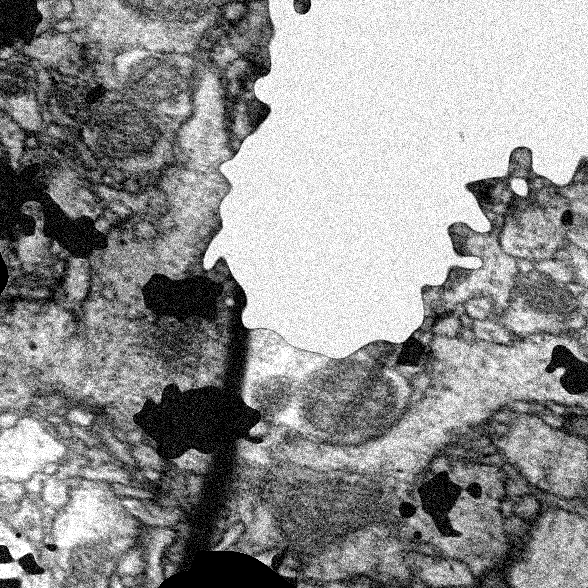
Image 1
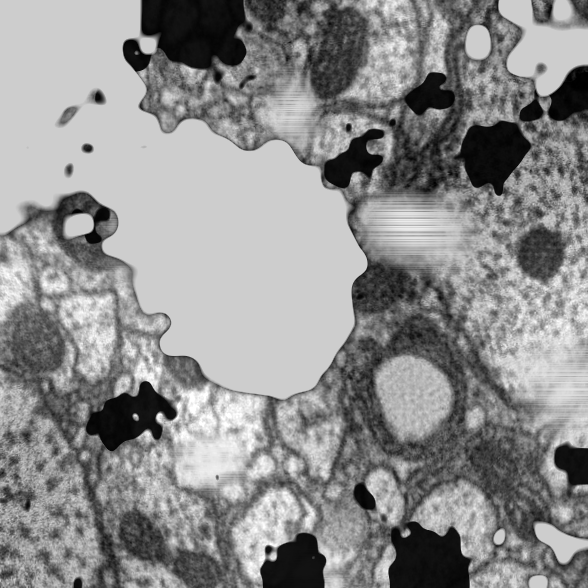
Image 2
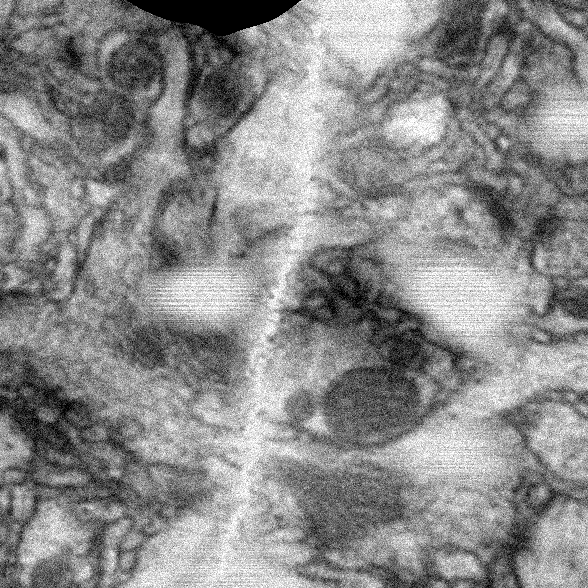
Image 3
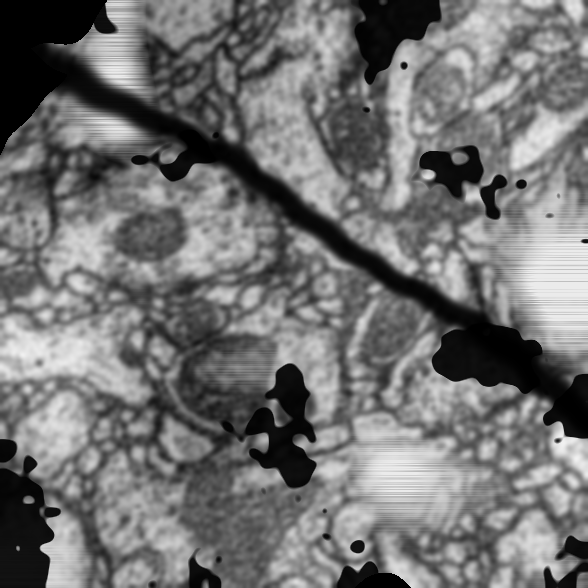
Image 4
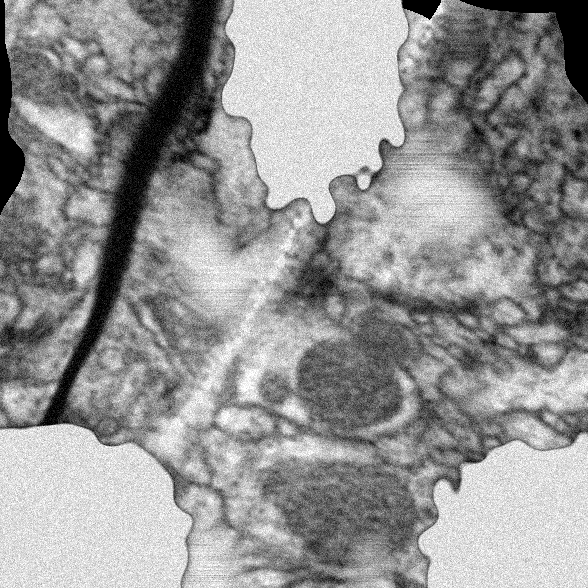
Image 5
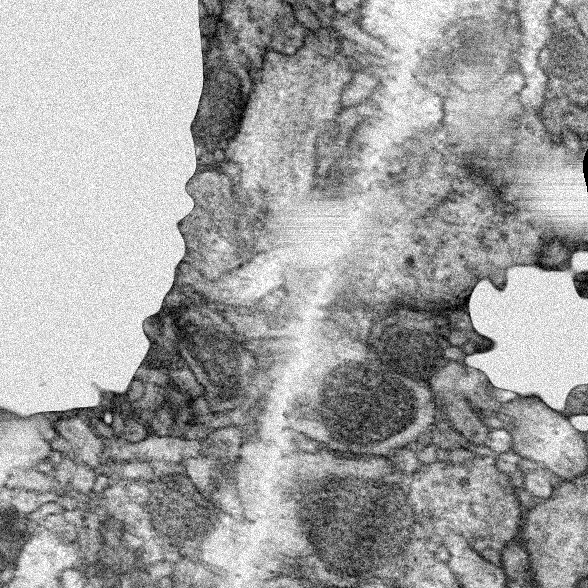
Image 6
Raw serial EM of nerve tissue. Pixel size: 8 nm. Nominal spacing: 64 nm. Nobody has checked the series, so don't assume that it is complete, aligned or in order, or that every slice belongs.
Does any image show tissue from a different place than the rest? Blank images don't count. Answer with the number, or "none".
2

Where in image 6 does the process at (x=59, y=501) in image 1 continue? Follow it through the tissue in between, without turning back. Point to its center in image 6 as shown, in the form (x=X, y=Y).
(x=25, y=503)

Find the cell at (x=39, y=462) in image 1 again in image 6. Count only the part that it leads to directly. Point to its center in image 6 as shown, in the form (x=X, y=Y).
(x=21, y=446)

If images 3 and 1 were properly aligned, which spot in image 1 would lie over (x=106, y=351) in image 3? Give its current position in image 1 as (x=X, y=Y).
(x=131, y=352)

